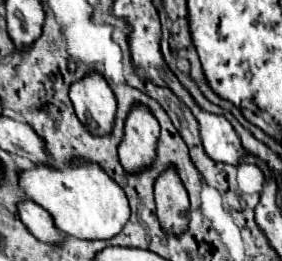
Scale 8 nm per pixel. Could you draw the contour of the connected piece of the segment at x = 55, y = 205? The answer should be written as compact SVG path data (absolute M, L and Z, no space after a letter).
M75 160L69 168L37 166L19 176L19 186L55 220L55 226L69 236L83 240L109 240L117 236L129 220L129 202L119 188L97 164Z

